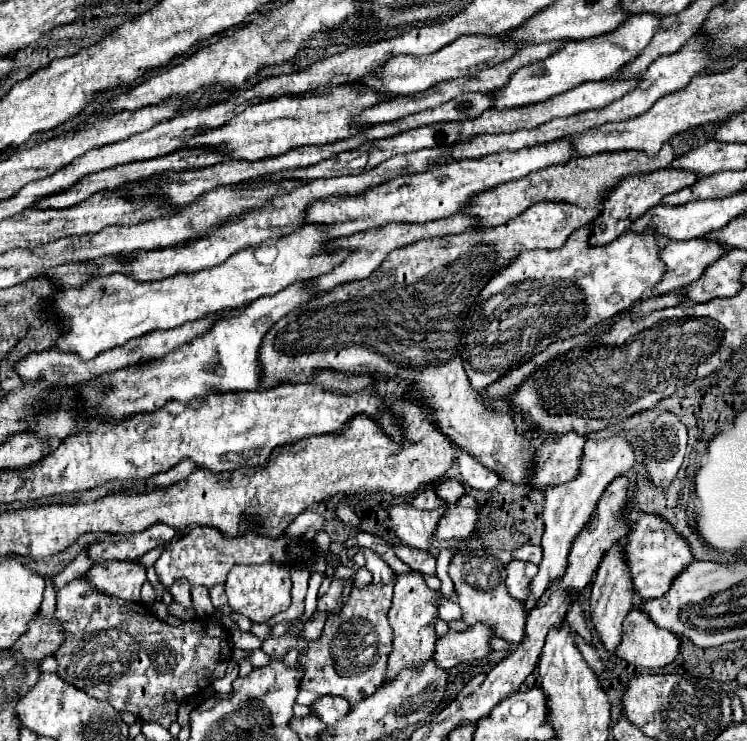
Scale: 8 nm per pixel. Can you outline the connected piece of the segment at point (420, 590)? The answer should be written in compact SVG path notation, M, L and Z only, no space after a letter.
M408 571L398 575L394 585L392 607L388 611L388 621L390 627L394 629L394 645L392 645L392 655L388 659L386 679L392 679L404 667L420 667L424 659L434 655L434 645L438 641L434 625L438 621L438 603L442 599L444 597L440 591L432 591L426 585L424 575L420 571Z

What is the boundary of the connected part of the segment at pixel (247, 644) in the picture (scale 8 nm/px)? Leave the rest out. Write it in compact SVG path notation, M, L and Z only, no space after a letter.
M243 632L242 638L230 638L230 642L233 644L233 648L238 648L247 651L259 649L262 645L262 641L250 632Z

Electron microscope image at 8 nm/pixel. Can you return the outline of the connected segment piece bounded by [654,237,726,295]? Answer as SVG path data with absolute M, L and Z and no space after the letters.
M704 237L670 241L660 253L660 259L666 263L668 271L664 279L656 285L654 295L664 295L668 291L676 291L678 287L686 287L688 283L694 283L724 253L726 247L722 247L722 243Z

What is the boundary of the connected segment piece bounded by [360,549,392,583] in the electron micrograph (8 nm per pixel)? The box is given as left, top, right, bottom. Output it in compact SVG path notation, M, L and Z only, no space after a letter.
M360 549L360 553L366 557L366 569L372 573L372 581L374 583L388 583L390 577L392 577L392 571L390 567L370 549Z

